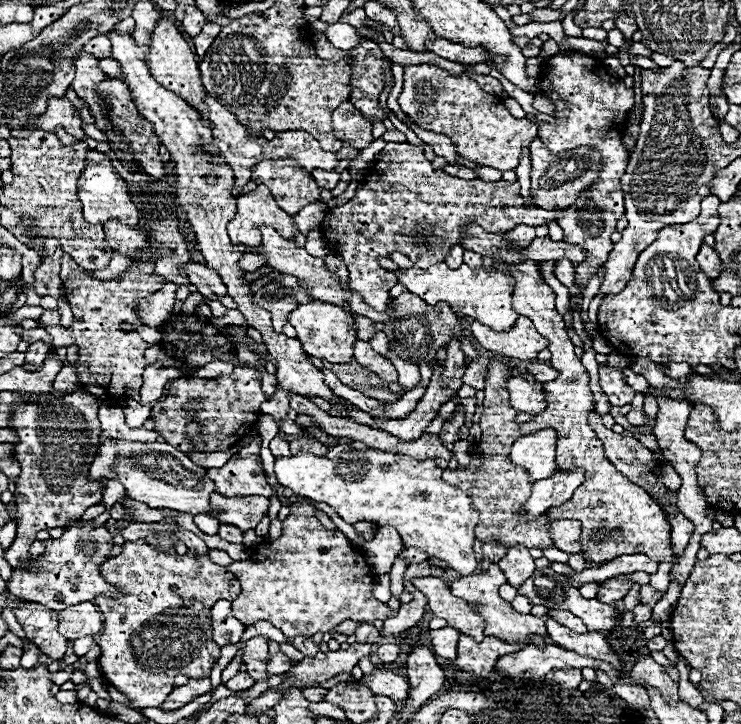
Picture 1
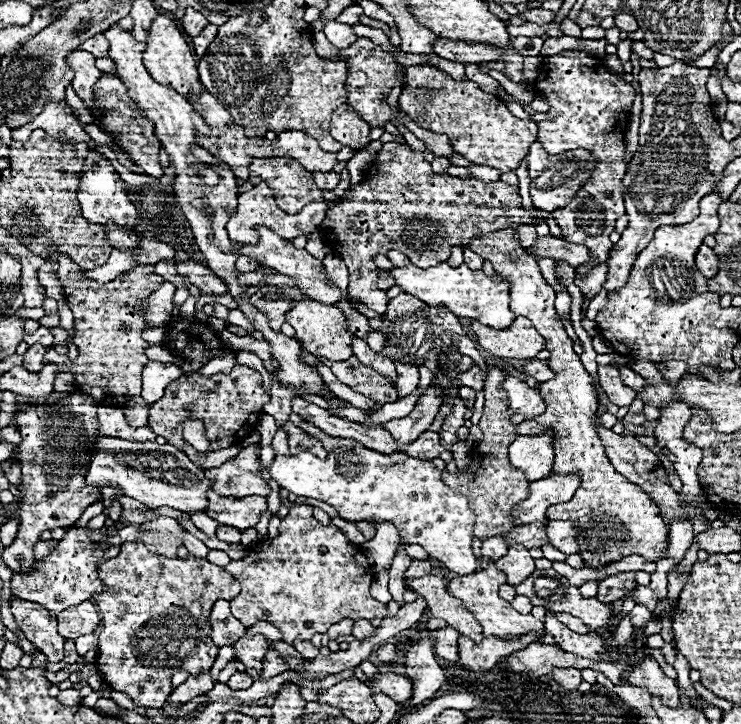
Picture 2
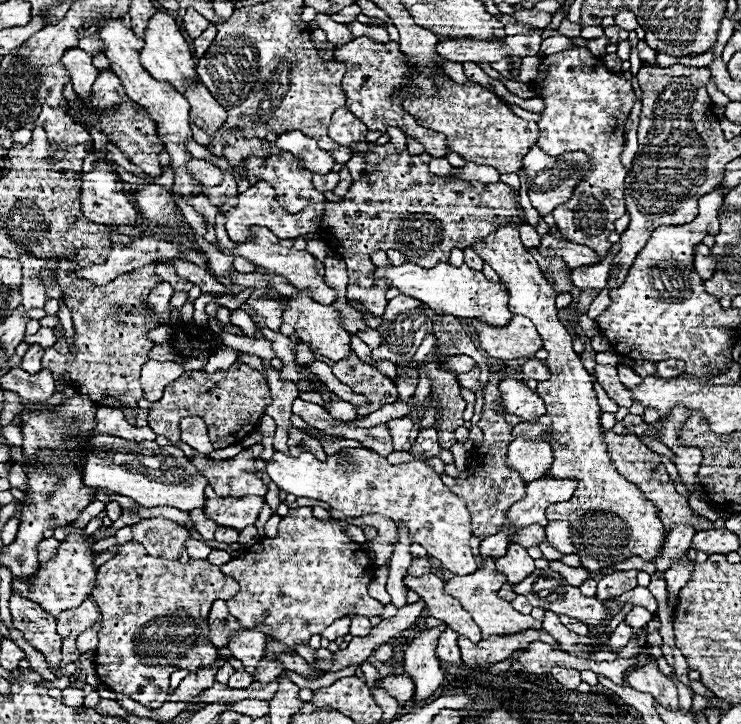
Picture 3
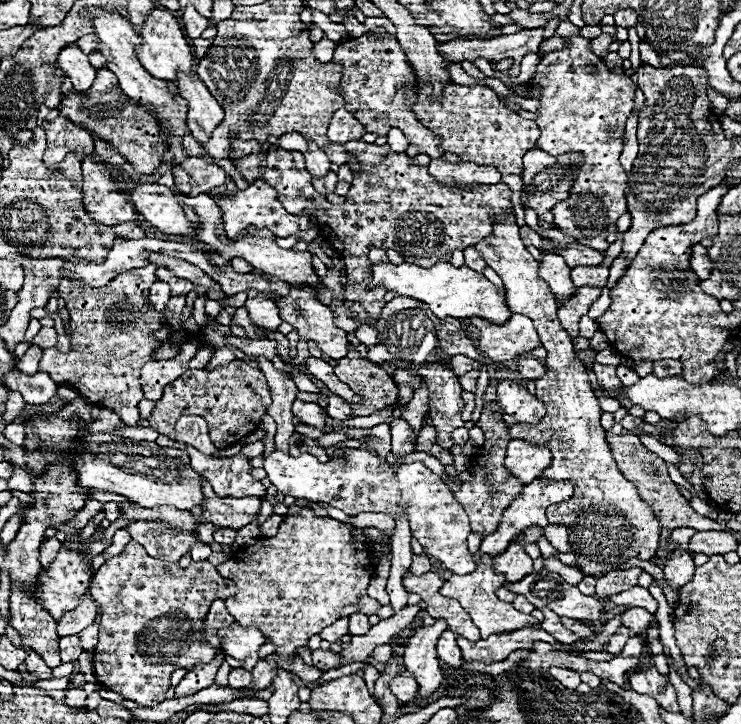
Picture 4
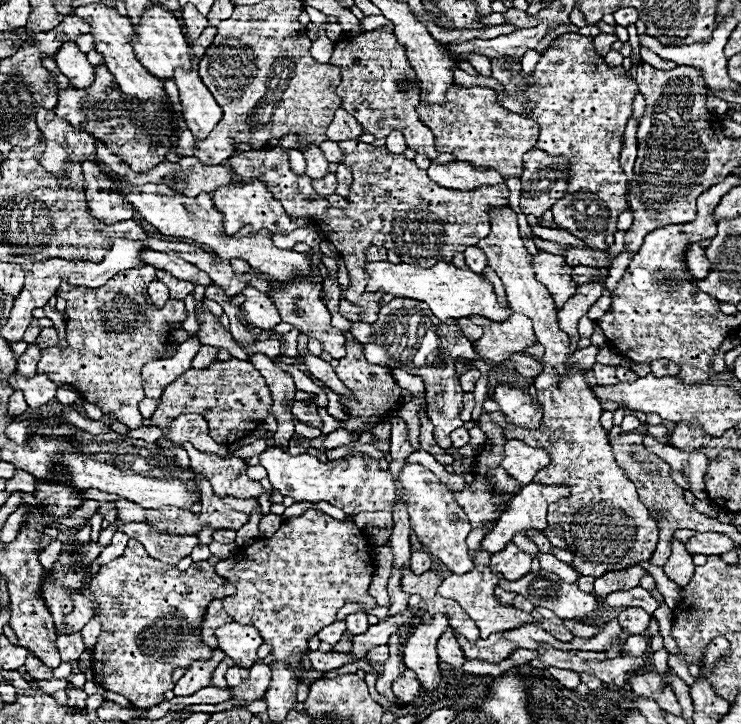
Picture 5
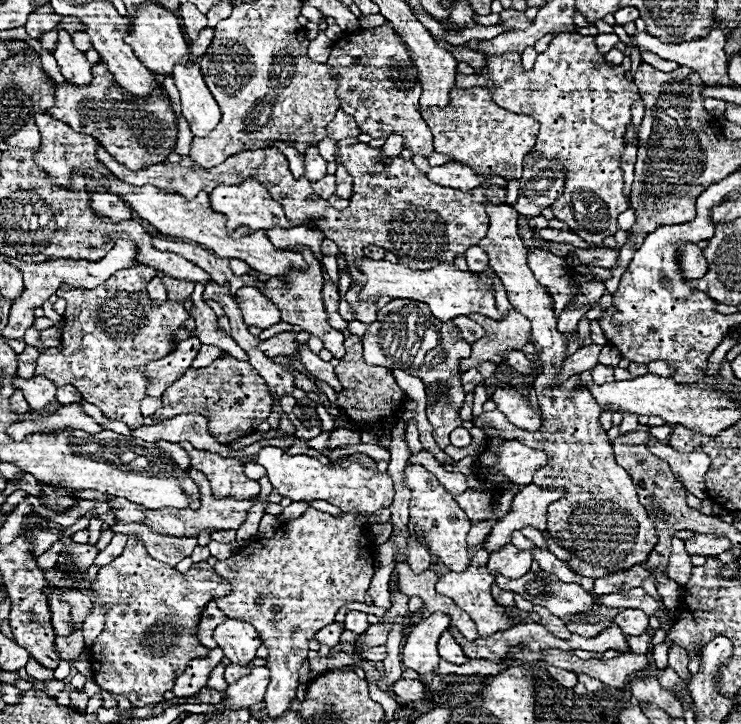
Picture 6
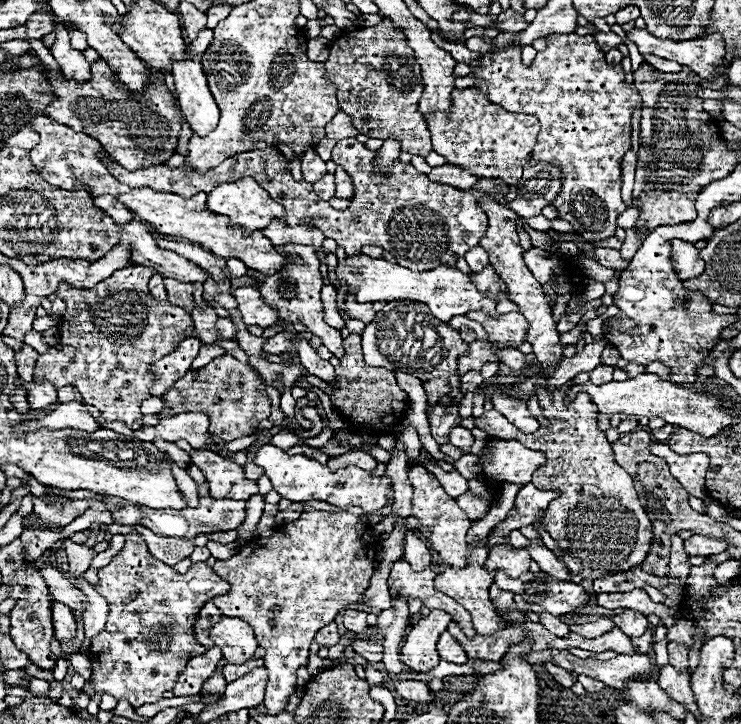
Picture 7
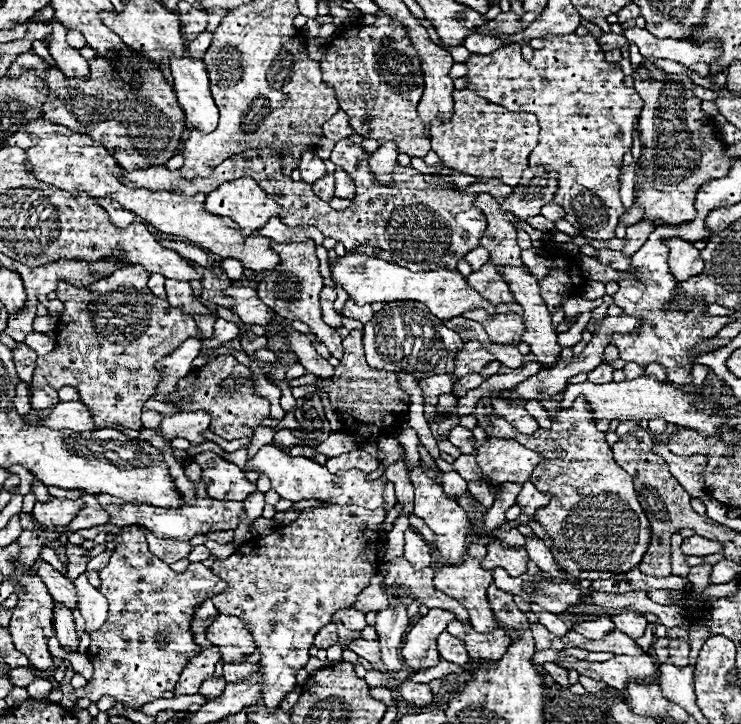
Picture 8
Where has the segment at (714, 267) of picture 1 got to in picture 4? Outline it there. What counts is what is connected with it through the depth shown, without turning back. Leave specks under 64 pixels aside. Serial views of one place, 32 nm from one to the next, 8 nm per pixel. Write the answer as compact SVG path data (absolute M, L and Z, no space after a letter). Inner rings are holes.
M696 244L692 248L692 270L698 274L700 280L706 280L710 276L710 272L714 270L714 262L708 258L708 248L702 244Z

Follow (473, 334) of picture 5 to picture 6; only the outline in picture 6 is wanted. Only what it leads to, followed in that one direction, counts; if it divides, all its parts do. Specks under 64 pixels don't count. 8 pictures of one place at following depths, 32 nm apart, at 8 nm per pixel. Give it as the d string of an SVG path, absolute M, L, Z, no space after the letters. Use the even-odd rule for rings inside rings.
M458 316L454 318L454 326L458 326L462 330L462 338L464 340L470 340L470 342L476 342L484 336L484 330L480 324L474 324L470 318L466 316Z

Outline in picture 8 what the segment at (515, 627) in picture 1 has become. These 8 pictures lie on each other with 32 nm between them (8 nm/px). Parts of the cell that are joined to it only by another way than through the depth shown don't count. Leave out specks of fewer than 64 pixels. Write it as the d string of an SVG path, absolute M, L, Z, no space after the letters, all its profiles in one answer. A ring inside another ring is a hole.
M476 538L470 542L470 550L468 550L468 556L464 560L462 566L444 566L442 570L436 572L434 576L434 586L444 592L446 596L458 600L468 612L470 612L470 622L474 626L476 632L480 634L486 634L486 632L492 632L496 628L500 628L500 624L496 622L496 616L494 612L490 610L490 602L488 602L488 586L492 584L492 572L490 570L484 570L480 564L482 564L482 556L486 556L486 546L484 546L484 540L482 538Z

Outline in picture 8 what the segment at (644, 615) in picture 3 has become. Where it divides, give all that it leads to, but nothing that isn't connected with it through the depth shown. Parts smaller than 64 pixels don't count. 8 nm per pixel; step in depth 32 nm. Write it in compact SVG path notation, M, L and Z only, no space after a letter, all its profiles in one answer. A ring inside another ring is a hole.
M632 610L618 614L618 616L612 616L612 622L616 624L618 630L628 634L630 638L640 638L646 630L646 624L648 624L648 620L640 612L632 612Z

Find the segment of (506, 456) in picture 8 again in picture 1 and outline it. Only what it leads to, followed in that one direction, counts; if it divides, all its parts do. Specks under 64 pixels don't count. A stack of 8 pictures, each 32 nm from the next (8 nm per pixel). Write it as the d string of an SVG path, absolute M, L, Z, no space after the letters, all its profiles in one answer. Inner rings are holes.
M544 428L540 432L526 434L514 442L510 458L514 464L524 466L534 480L550 478L558 468L556 442L558 432L554 428Z

